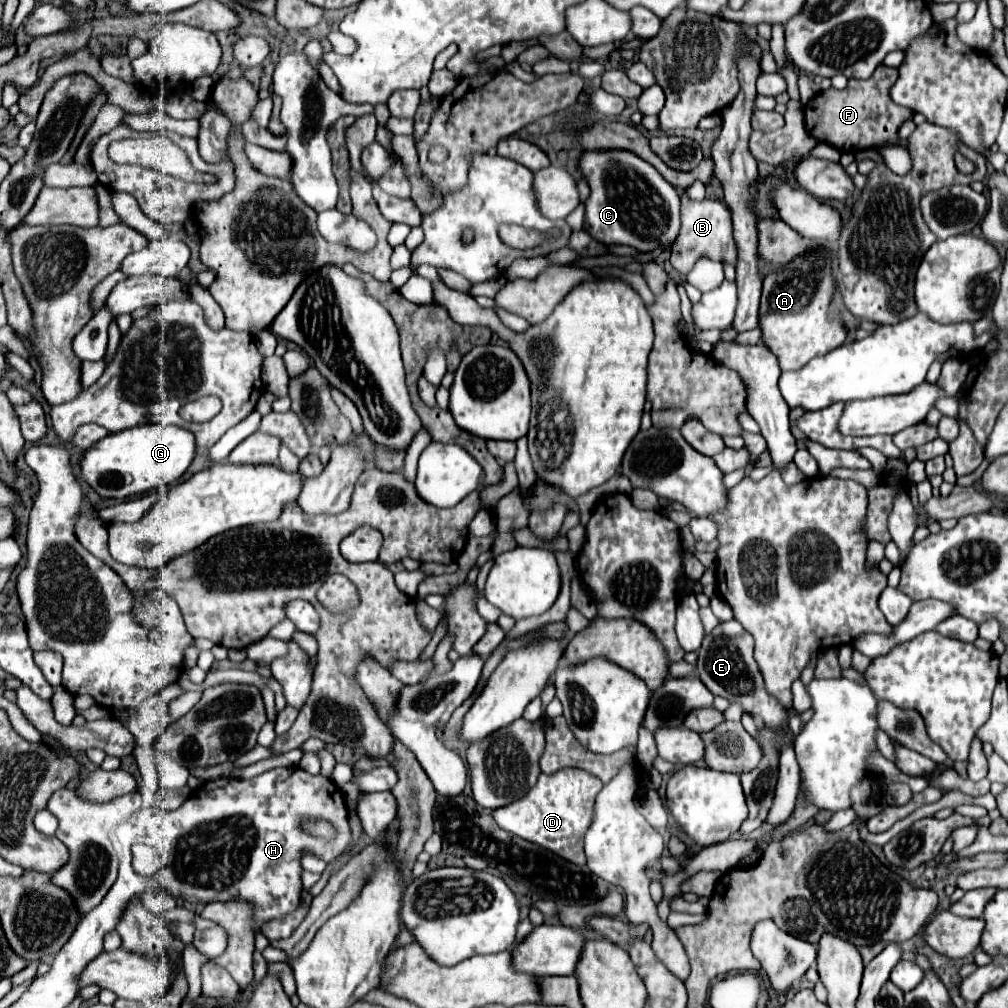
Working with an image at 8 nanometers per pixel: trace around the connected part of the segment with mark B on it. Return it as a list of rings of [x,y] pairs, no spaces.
[[[681,197],[681,231],[671,247],[671,265],[679,273],[687,275],[701,255],[707,255],[713,261],[727,261],[727,263],[735,265],[737,245],[733,241],[731,213],[729,213],[727,205],[723,205],[719,201],[711,201],[711,199],[691,201],[691,199]]]

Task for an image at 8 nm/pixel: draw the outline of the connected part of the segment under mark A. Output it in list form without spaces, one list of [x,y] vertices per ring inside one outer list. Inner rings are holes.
[[[817,247],[817,249],[811,249],[811,251],[795,257],[793,261],[789,261],[783,267],[771,269],[763,279],[763,295],[761,295],[761,309],[759,309],[759,327],[763,331],[761,341],[777,355],[783,371],[801,369],[813,357],[827,355],[829,351],[843,345],[847,339],[847,329],[843,327],[843,323],[829,317],[831,301],[837,291],[837,279],[835,279],[837,269],[839,269],[837,261],[839,259],[837,259],[835,251],[831,251],[829,247]]]

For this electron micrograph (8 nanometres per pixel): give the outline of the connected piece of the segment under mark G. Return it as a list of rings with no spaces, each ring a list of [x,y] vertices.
[[[141,425],[121,433],[111,433],[111,437],[101,439],[87,449],[81,459],[81,473],[101,497],[127,499],[179,481],[191,467],[195,453],[195,435],[187,429],[175,425]]]

